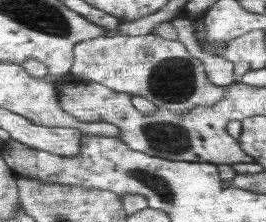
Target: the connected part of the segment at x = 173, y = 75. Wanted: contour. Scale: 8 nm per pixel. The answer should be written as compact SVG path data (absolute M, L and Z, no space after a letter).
M153 32L146 35L124 35L123 33L103 35L97 38L77 42L73 47L74 64L69 74L79 79L101 83L111 90L139 95L153 102L157 109L173 111L173 113L189 113L197 106L211 107L215 105L228 86L215 86L207 80L204 67L197 58L192 58L189 51L175 39L161 38Z

